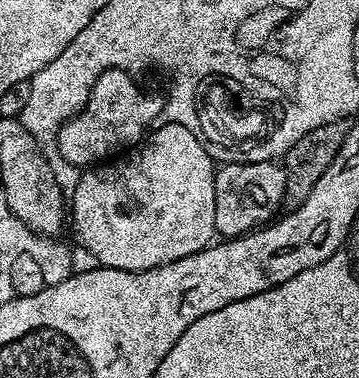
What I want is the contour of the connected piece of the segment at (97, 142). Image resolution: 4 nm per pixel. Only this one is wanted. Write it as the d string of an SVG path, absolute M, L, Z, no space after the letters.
M108 69L92 84L88 102L54 138L54 145L60 148L59 156L63 160L77 167L92 167L111 158L117 151L127 151L145 140L146 130L155 126L156 116L159 118L164 112L165 98L148 89L140 89L136 80L125 69Z

